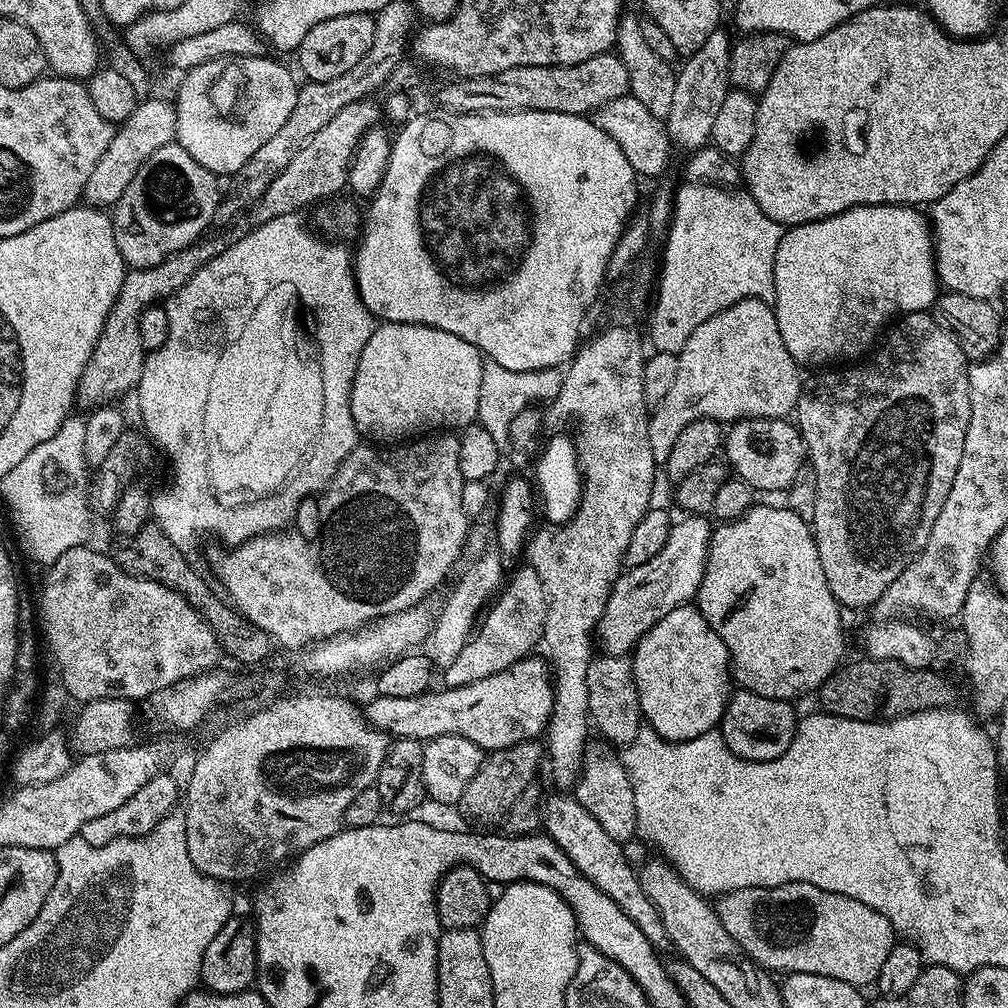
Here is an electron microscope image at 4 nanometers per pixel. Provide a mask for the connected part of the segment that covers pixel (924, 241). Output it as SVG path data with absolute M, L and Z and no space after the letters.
M863 204L857 208L847 208L844 212L827 216L821 220L797 224L785 231L774 258L774 286L776 287L774 311L778 322L778 330L782 334L782 342L786 342L786 350L790 350L790 354L795 358L797 364L801 366L807 366L807 364L832 366L835 365L832 364L835 360L844 360L840 362L855 361L865 355L863 352L868 347L870 347L869 349L873 347L872 339L879 334L880 327L888 319L890 319L889 321L893 319L892 312L896 312L895 314L922 312L931 309L932 305L936 303L938 277L936 275L934 237L930 231L929 221L925 217L923 220L916 212L919 211L907 204Z

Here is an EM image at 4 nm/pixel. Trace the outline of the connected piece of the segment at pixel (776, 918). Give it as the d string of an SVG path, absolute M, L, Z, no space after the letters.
M790 882L773 888L739 888L723 893L717 900L720 901L715 901L714 907L726 934L738 942L741 952L773 973L809 972L838 978L847 984L872 986L877 983L879 971L898 940L898 933L892 929L891 922L878 910L866 906L866 902L806 882Z

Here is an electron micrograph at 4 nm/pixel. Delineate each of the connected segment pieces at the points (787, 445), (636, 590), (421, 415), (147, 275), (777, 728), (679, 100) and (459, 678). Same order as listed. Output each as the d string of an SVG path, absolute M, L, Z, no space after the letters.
M753 418L737 420L729 428L723 437L722 452L728 455L726 460L731 471L739 479L745 480L757 493L780 491L783 493L801 477L806 464L806 449L804 438L795 423L784 418L779 420Z
M688 514L685 520L677 519L673 523L666 546L650 558L650 562L642 562L642 566L627 569L612 588L610 598L604 607L604 617L598 625L598 636L604 639L609 653L622 656L631 653L636 643L646 635L653 626L670 610L683 608L695 601L700 591L704 563L708 561L708 545L712 539L713 525L707 524L700 514Z
M380 322L375 325L372 329L372 333L370 334L370 338L366 342L366 346L362 350L362 358L358 358L358 370L354 374L354 382L352 383L352 393L350 394L350 420L356 423L356 428L360 432L365 432L368 436L373 436L373 441L376 442L392 442L395 436L404 436L400 438L408 438L413 434L411 432L416 432L419 428L428 428L424 430L460 430L463 429L465 425L469 425L473 423L477 419L476 411L478 410L478 394L482 388L482 370L484 369L484 361L485 357L480 353L476 347L473 346L470 342L466 342L466 338L458 338L458 334L450 334L446 330L438 330L437 328L431 328L430 326L426 326L425 324L393 324L391 322Z
M201 239L190 247L183 248L161 264L155 264L153 268L133 268L125 271L118 298L104 320L104 331L84 367L77 386L77 397L81 403L90 404L89 406L110 404L116 401L114 399L139 387L146 355L140 336L140 314L153 302L159 301L156 300L159 296L173 296L206 261L224 251L225 241L208 239Z
M740 688L729 695L718 731L723 734L729 750L744 760L777 760L796 737L798 712L792 707L789 701L766 698L762 694L754 694L748 688Z
M718 30L702 42L702 46L697 52L691 53L684 65L679 65L674 82L674 103L670 105L670 114L666 117L666 131L669 141L680 148L685 148L686 153L692 154L697 149L705 147L711 141L712 127L714 126L714 117L718 115L718 109L722 106L722 98L730 90L730 81L728 78L728 67L730 66L730 54L732 53L733 41L728 40L724 30Z
M531 566L518 569L513 574L512 581L510 580L511 576L499 595L491 601L487 611L483 613L474 635L466 642L466 646L462 646L454 662L443 668L443 687L457 688L478 678L486 678L492 672L509 668L514 662L529 655L535 644L537 647L541 643L548 605L546 594L542 590L542 582Z

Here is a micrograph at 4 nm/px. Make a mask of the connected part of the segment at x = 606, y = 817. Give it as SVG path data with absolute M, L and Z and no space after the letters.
M589 739L588 745L584 747L580 777L574 785L574 798L598 822L598 826L610 834L610 838L627 842L638 832L634 790L628 772L624 769L621 753L612 748L615 747L603 739Z

